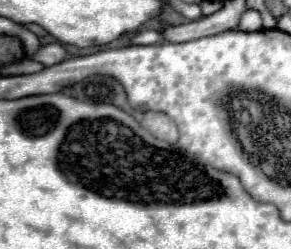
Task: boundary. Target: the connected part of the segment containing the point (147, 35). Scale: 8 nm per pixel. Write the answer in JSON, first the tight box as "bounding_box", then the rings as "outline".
{"bounding_box":[132,31,162,45],"outline":[[[140,31],[132,39],[136,45],[154,45],[162,43],[162,31]]]}

